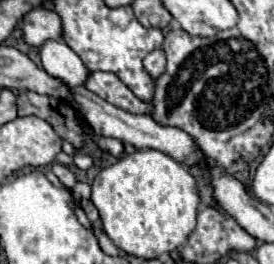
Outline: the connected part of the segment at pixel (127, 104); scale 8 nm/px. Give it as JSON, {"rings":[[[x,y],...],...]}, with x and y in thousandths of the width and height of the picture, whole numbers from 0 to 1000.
{"rings":[[[332,273],[303,326],[456,424],[478,424],[478,432],[551,432],[558,424],[558,394],[507,379],[412,273]]]}

